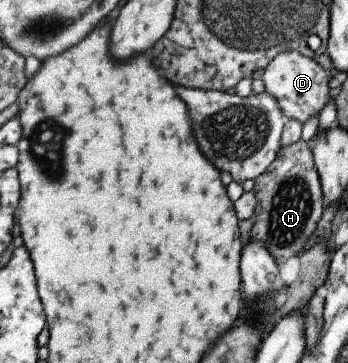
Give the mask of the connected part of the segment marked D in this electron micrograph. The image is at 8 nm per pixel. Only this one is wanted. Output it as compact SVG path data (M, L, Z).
M296 50L278 52L263 69L261 80L265 92L275 97L283 116L301 124L313 113L318 113L328 99L332 98L327 86L328 71L314 58L306 57Z

